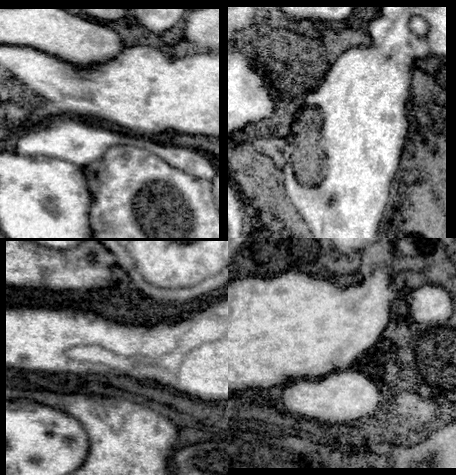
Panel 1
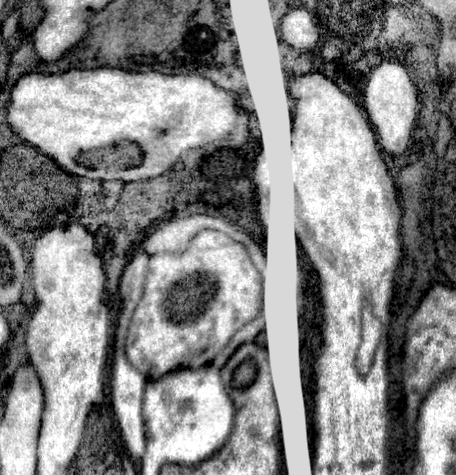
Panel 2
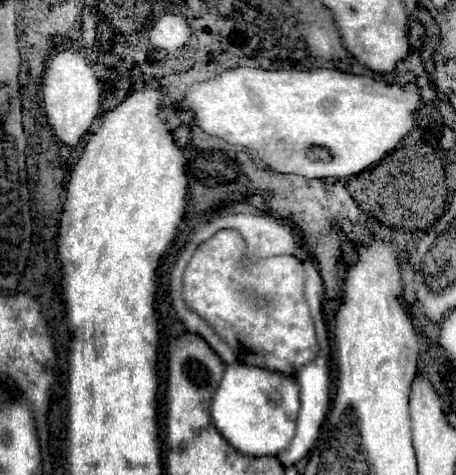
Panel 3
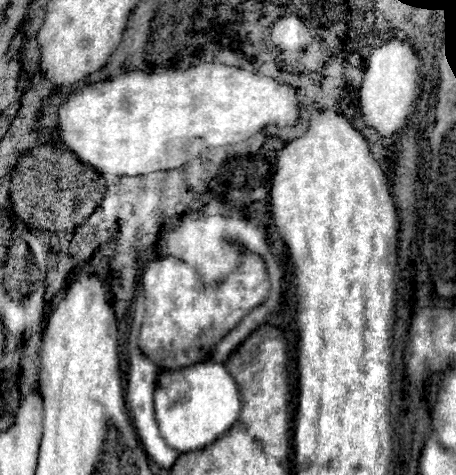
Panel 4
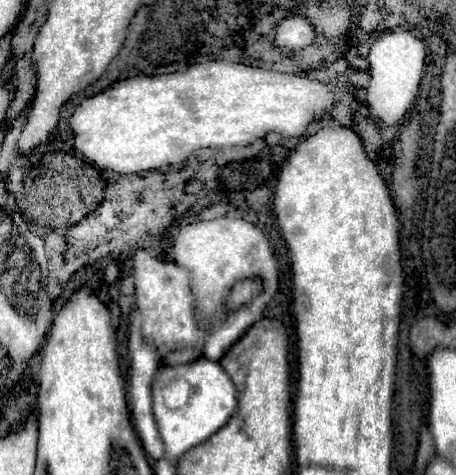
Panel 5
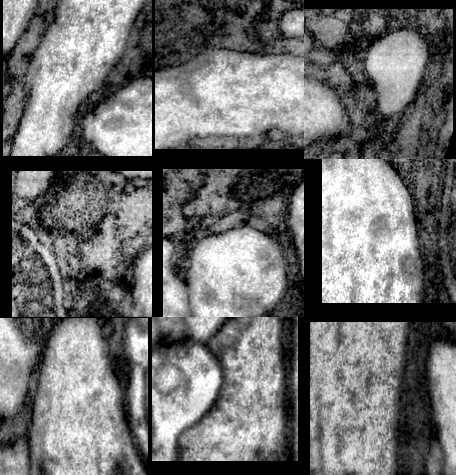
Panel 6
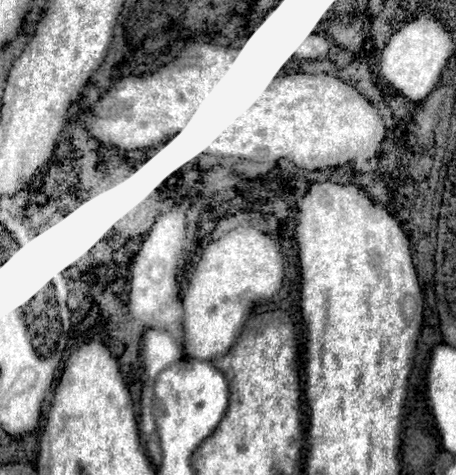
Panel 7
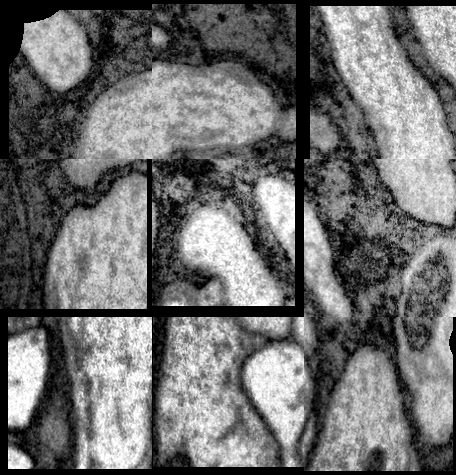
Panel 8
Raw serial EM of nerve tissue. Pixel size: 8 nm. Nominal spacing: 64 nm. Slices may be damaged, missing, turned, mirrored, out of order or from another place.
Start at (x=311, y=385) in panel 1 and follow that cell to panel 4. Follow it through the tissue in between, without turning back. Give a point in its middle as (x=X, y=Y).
(x=387, y=95)

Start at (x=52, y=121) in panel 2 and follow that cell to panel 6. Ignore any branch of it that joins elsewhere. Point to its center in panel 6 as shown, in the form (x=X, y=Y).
(x=228, y=94)

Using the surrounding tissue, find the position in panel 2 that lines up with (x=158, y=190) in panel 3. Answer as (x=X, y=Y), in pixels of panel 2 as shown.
(x=307, y=189)

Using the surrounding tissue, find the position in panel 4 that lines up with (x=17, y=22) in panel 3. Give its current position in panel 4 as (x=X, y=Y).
(x=438, y=22)

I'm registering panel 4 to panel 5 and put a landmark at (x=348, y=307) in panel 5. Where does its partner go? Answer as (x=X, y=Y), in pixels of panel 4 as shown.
(x=348, y=307)

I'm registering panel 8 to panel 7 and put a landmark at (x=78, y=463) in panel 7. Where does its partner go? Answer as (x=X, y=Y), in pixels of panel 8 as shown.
(x=379, y=452)

